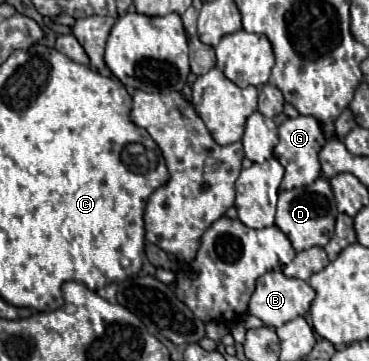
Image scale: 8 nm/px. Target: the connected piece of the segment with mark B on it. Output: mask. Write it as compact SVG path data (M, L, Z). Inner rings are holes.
M271 270L259 276L249 300L249 314L257 316L265 326L277 328L295 316L303 316L313 298L315 290L305 280Z

